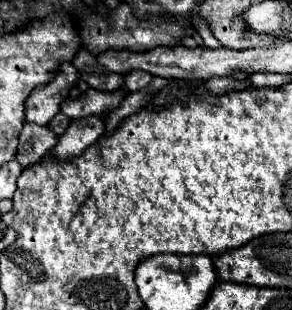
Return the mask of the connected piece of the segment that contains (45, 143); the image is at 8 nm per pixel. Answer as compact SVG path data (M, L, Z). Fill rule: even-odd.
M24 125L24 129L18 135L18 153L16 161L20 161L22 167L28 167L46 153L50 153L56 145L56 135L46 125Z

